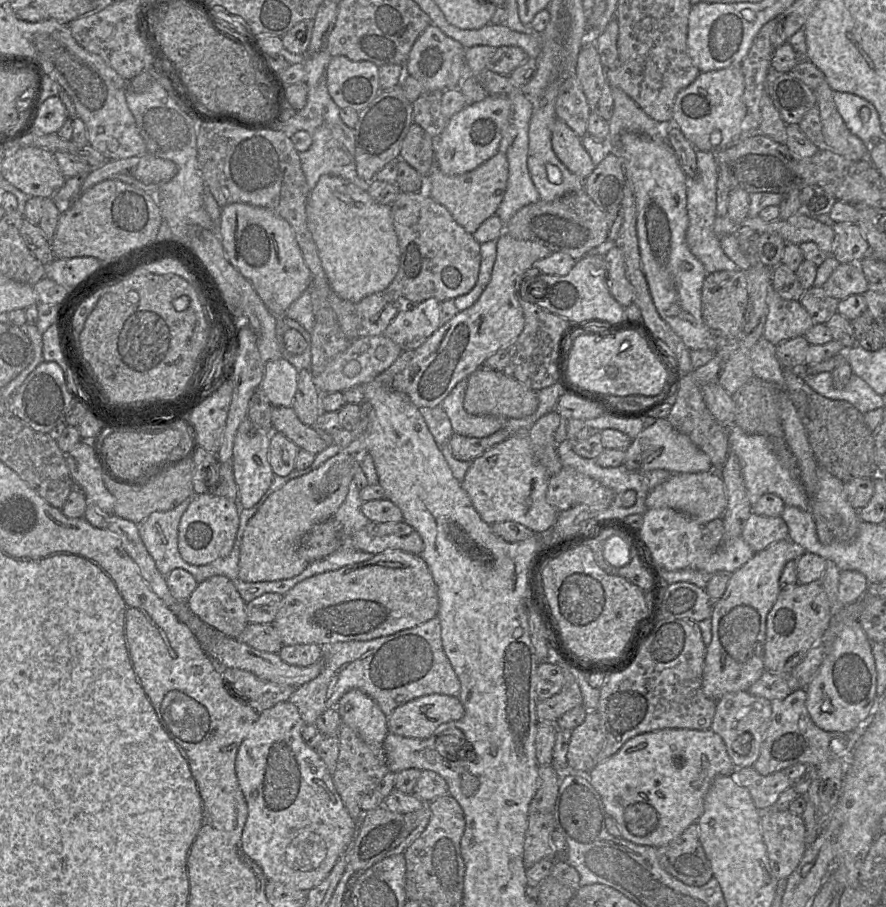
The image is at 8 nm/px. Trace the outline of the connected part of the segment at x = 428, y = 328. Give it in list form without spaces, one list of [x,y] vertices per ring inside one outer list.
[[[429,298],[415,306],[400,307],[384,335],[403,351],[415,350],[440,326],[440,302]]]

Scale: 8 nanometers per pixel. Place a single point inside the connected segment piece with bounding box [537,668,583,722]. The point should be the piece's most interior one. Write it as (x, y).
(569, 697)

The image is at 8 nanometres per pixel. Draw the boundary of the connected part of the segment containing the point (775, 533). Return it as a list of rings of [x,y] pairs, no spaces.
[[[752,513],[740,537],[757,553],[775,542],[788,539],[788,526],[781,516],[767,517]]]

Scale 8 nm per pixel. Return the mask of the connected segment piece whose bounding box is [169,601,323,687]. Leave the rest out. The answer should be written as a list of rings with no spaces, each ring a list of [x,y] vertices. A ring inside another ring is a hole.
[[[177,601],[169,607],[177,618],[186,624],[193,632],[205,653],[223,668],[236,668],[249,671],[260,679],[281,685],[299,687],[316,678],[322,671],[323,662],[319,661],[310,666],[301,667],[287,664],[278,655],[257,650],[236,638],[224,635],[222,632],[204,623],[188,607],[186,601]]]

